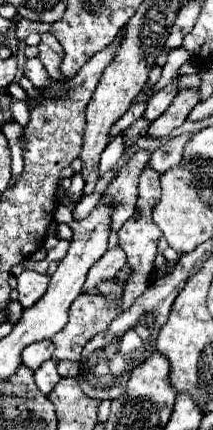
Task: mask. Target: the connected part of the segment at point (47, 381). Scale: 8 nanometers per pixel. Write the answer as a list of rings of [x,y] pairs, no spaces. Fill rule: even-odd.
[[[46,361],[38,367],[38,371],[34,371],[34,379],[36,379],[36,387],[48,395],[54,385],[60,381],[60,375],[58,375],[58,369],[56,369],[56,361]]]

